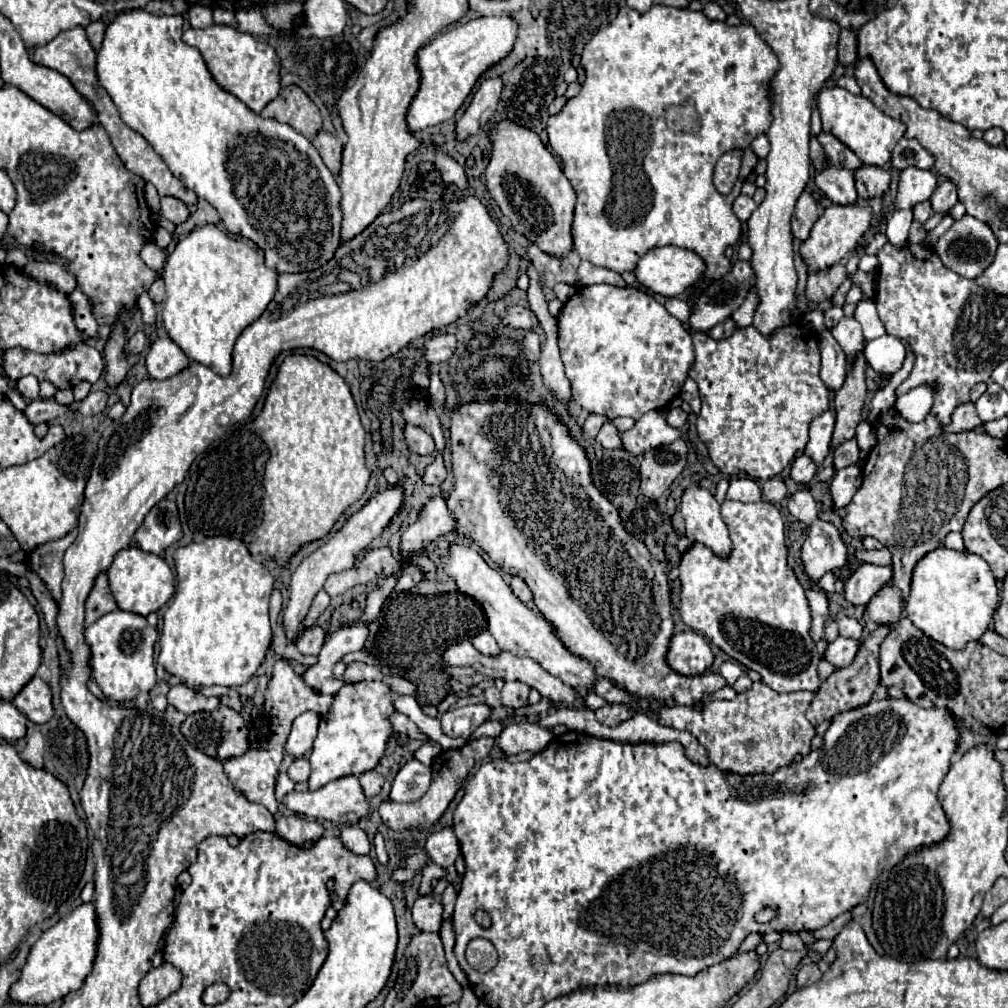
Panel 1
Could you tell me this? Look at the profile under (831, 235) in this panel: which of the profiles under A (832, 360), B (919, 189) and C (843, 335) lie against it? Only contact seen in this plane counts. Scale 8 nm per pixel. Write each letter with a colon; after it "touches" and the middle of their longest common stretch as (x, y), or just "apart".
A: apart
B: apart
C: apart

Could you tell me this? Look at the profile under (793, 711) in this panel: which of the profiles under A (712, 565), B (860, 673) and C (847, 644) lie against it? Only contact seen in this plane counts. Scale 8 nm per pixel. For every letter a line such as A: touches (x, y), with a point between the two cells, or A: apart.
A: touches (785, 693)
B: touches (805, 712)
C: apart

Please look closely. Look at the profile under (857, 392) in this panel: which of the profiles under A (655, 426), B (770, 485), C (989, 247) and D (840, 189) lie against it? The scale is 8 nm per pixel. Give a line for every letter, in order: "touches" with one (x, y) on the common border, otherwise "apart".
A: apart
B: apart
C: apart
D: apart

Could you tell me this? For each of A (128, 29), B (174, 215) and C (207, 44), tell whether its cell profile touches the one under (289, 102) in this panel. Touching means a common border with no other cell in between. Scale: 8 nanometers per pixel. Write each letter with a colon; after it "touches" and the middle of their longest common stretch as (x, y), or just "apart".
A: touches (288, 124)
B: apart
C: touches (270, 101)

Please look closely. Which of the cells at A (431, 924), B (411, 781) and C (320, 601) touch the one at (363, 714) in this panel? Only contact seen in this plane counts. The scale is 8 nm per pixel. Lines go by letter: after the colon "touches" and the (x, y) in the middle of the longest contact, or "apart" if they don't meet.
A: apart
B: apart
C: apart

